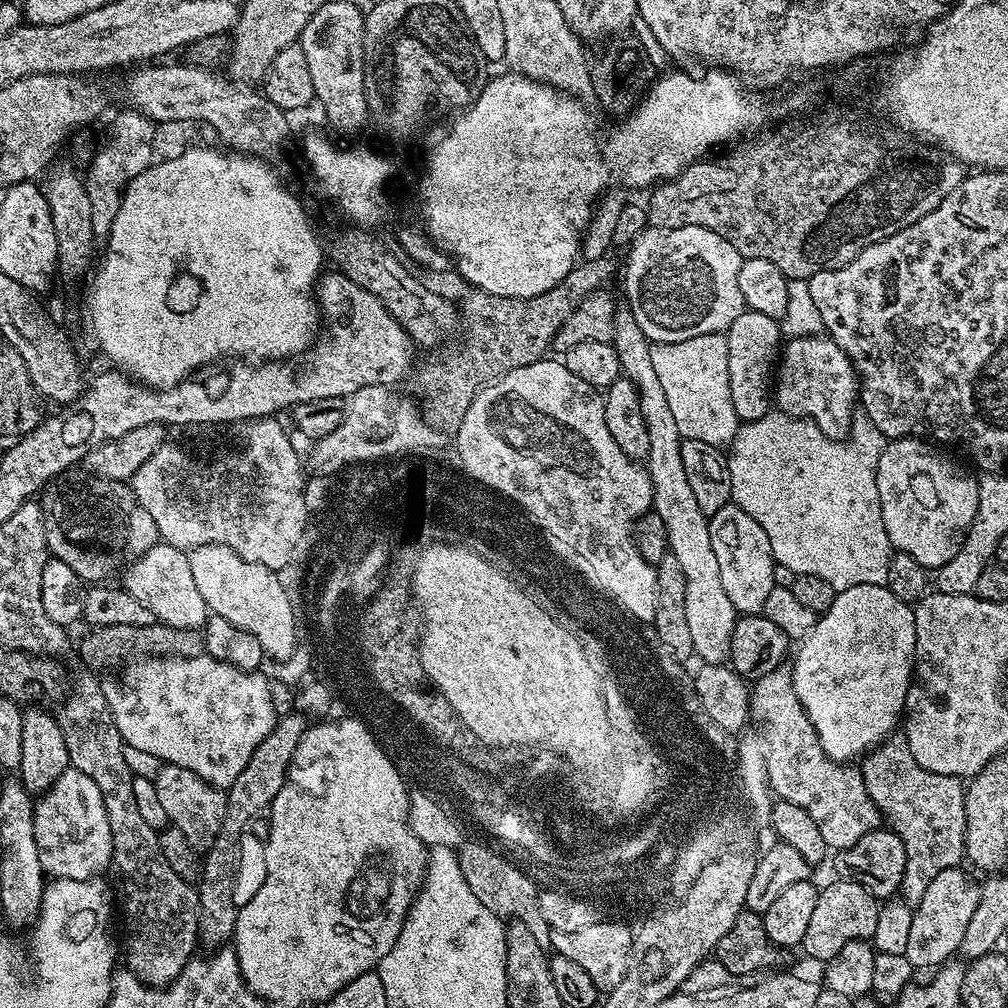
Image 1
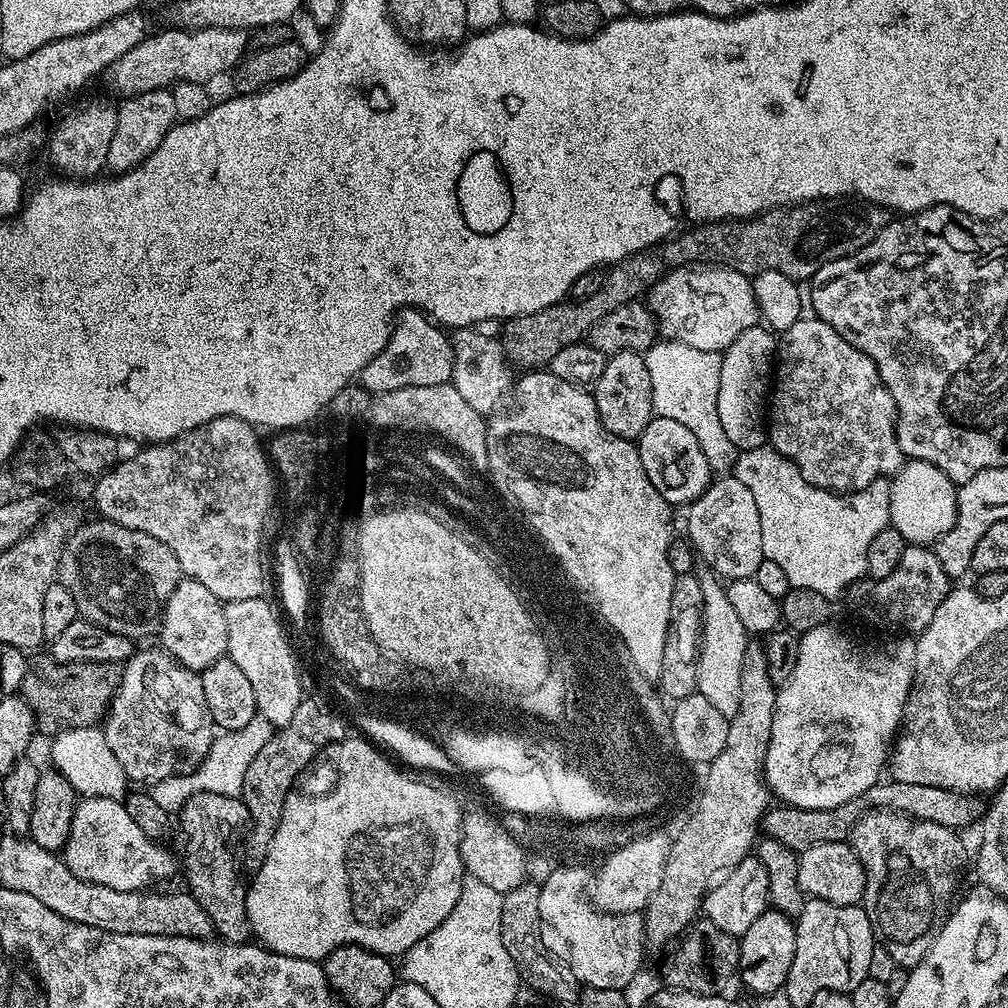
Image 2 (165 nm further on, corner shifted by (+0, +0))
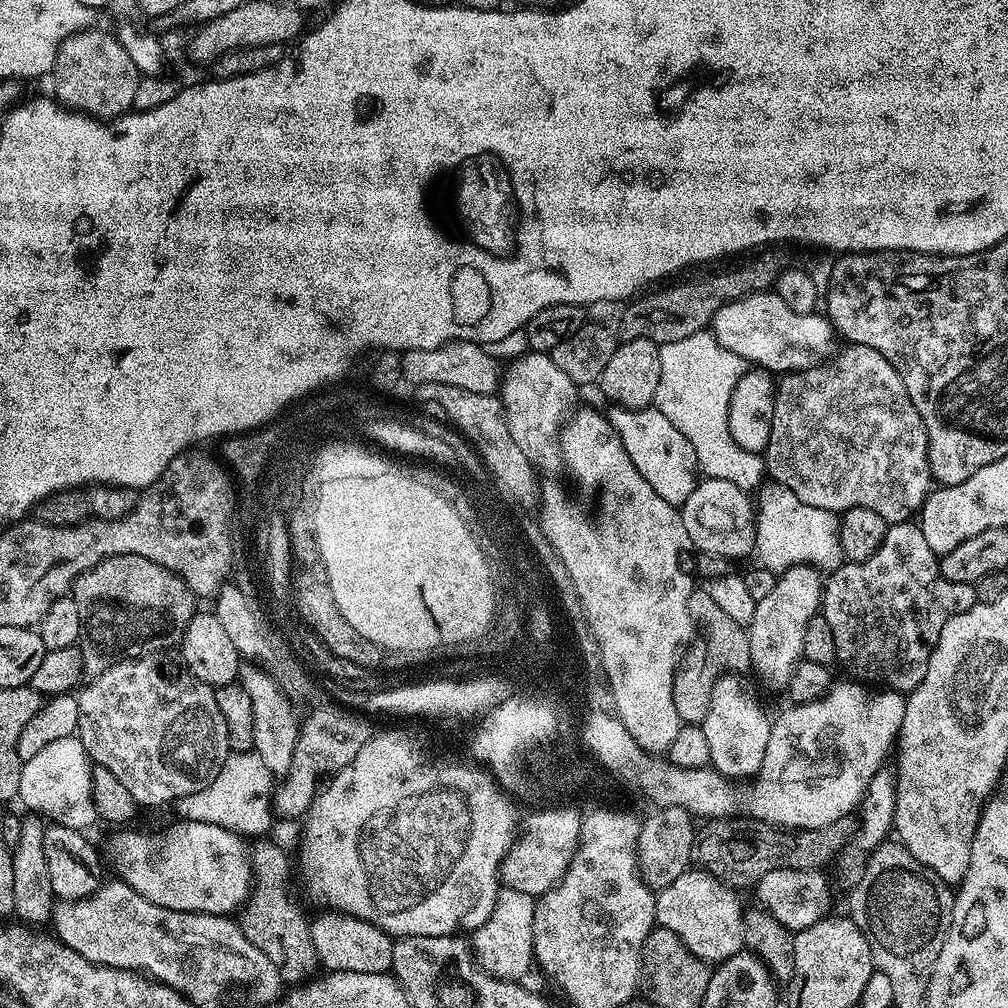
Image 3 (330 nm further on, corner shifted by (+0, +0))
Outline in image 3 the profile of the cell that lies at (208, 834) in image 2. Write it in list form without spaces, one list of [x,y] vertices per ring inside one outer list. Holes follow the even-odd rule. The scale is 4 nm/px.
[[[268,839],[251,841],[252,884],[247,899],[239,909],[238,923],[242,934],[246,934],[246,938],[250,938],[250,942],[254,942],[254,946],[258,946],[258,950],[262,950],[262,954],[274,962],[281,981],[296,986],[307,981],[318,968],[314,942],[310,938],[312,926],[309,917],[304,917],[299,908],[292,904],[292,896],[288,893],[287,854]]]

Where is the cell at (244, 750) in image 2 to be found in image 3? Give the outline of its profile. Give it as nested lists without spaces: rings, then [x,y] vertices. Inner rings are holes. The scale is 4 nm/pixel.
[[[256,751],[232,752],[223,763],[218,777],[204,790],[184,795],[175,801],[175,817],[186,821],[204,822],[207,825],[222,826],[223,829],[240,836],[254,838],[265,835],[274,816],[271,811],[271,793],[274,788],[274,774]]]

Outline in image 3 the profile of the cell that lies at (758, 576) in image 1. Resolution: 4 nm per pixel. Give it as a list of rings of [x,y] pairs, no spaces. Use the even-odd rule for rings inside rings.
[[[701,479],[696,489],[680,508],[691,547],[709,552],[711,556],[737,558],[753,551],[756,546],[756,514],[754,500],[734,482]]]

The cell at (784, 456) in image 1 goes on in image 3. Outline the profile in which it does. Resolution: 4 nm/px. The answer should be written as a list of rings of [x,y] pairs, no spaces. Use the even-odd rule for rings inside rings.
[[[775,482],[761,483],[754,496],[756,514],[756,546],[759,567],[777,574],[788,568],[807,566],[827,574],[845,563],[840,545],[840,516],[830,510],[806,506],[786,486]]]

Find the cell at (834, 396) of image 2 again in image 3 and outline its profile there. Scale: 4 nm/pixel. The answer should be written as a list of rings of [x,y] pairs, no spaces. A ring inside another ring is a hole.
[[[848,344],[836,357],[834,356],[827,362],[821,362],[812,368],[803,368],[800,372],[790,372],[779,377],[776,384],[770,438],[766,449],[767,475],[775,483],[786,486],[786,490],[798,494],[798,498],[806,502],[806,506],[830,510],[837,514],[849,512],[851,508],[865,508],[874,510],[874,514],[882,514],[882,518],[889,524],[903,524],[911,521],[917,515],[918,509],[924,505],[924,500],[934,484],[928,461],[928,431],[924,425],[924,419],[918,414],[914,402],[910,402],[910,394],[906,394],[906,386],[902,386],[902,378],[898,370],[894,370],[894,366],[890,366],[890,362],[886,362],[886,358],[878,354],[878,350],[861,344]]]

